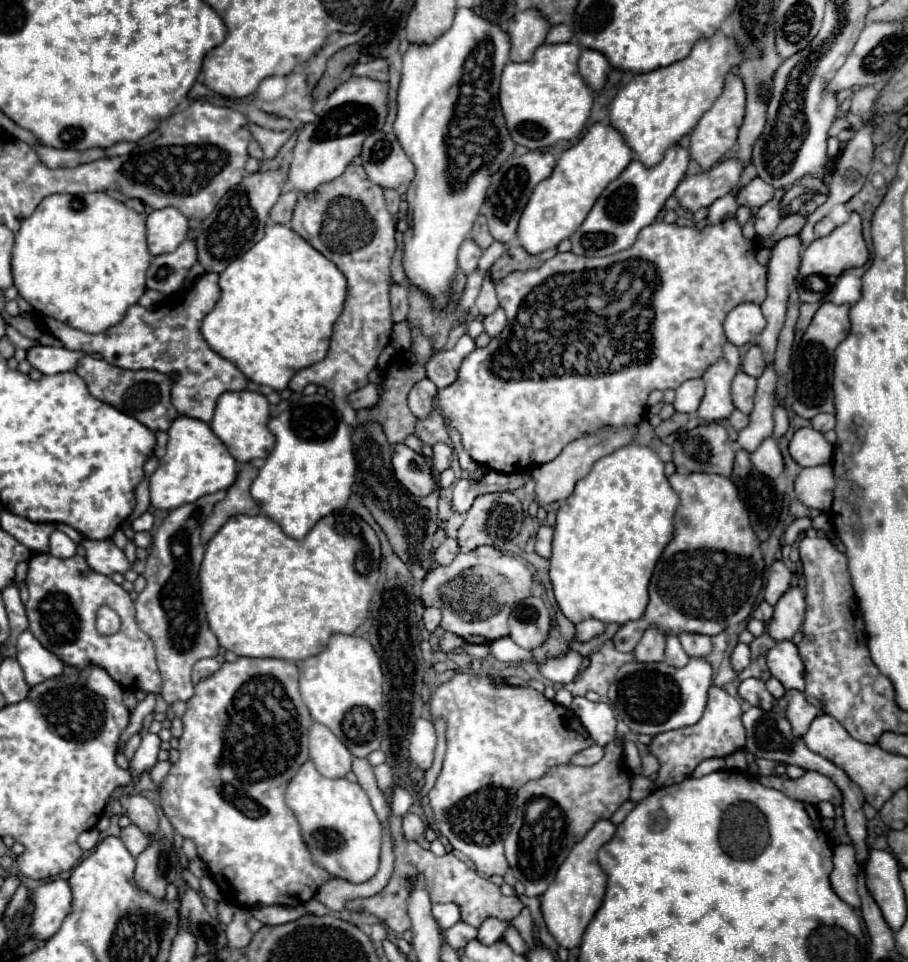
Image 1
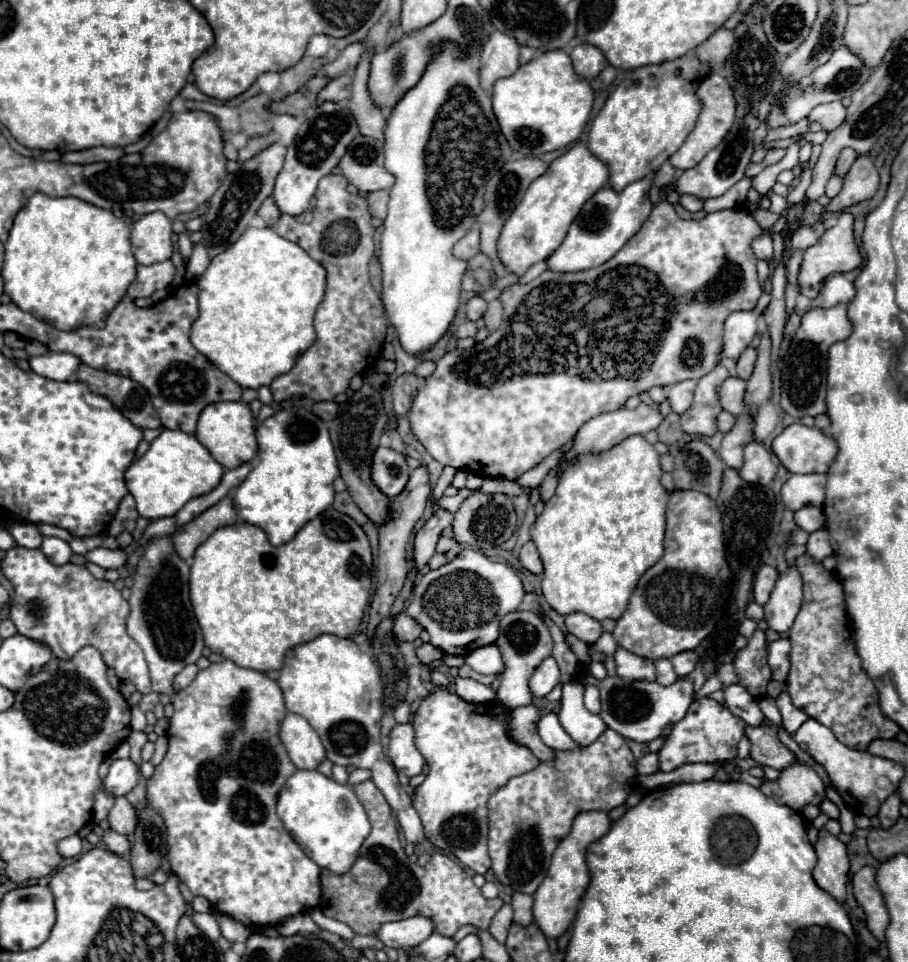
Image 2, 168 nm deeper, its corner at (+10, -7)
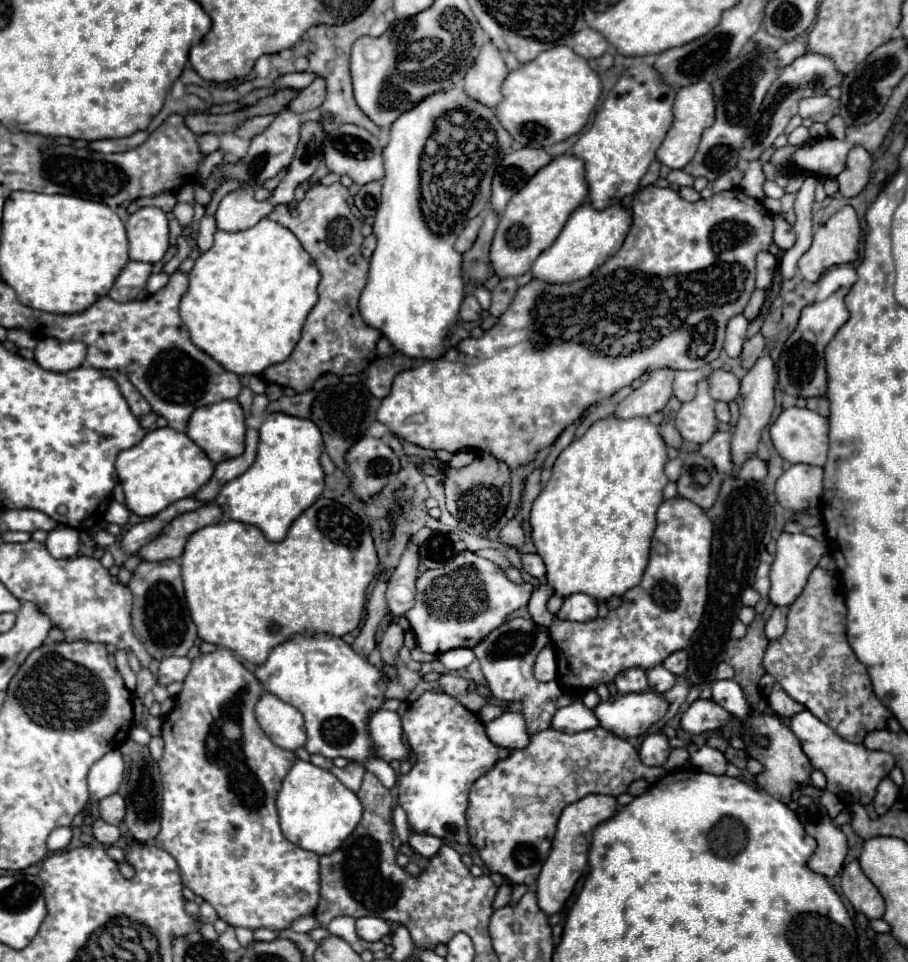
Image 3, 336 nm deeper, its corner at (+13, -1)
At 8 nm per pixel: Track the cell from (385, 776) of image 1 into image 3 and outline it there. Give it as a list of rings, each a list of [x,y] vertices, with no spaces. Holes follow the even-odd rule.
[[[349,762],[345,768],[335,768],[335,766],[331,766],[331,772],[333,772],[333,774],[335,774],[335,776],[337,776],[349,790],[357,792],[359,786],[361,786],[365,768],[363,768],[361,764],[353,764],[353,762]]]

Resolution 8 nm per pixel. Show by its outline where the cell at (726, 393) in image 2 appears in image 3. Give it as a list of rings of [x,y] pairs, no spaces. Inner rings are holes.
[[[711,370],[709,374],[709,394],[713,400],[731,402],[739,394],[739,378],[727,370]]]

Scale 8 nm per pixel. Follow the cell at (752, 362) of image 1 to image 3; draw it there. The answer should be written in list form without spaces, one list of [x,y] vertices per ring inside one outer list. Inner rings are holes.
[[[759,332],[751,340],[747,340],[745,346],[743,346],[743,354],[741,354],[743,368],[751,368],[757,362],[757,358],[763,354],[763,350],[765,350],[765,338]]]

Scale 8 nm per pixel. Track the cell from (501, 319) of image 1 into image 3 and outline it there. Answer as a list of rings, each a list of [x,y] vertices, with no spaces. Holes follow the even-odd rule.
[[[507,278],[507,280],[501,280],[495,290],[491,292],[493,294],[493,300],[491,300],[491,308],[489,308],[489,314],[499,318],[507,308],[509,308],[509,302],[513,302],[513,294],[517,292],[517,282],[515,278]]]

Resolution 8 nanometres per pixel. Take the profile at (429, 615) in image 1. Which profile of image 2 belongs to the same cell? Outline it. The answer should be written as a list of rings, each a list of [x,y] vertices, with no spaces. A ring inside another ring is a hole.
[[[402,612],[402,614],[398,614],[396,616],[396,624],[394,624],[394,634],[396,634],[396,638],[398,640],[408,640],[408,642],[414,642],[418,636],[420,636],[420,632],[422,632],[424,628],[412,618],[412,616],[408,616],[406,612]]]

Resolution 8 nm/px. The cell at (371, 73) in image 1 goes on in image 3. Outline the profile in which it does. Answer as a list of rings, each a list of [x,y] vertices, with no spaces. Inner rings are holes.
[[[315,78],[307,88],[297,92],[297,96],[289,102],[287,108],[297,112],[297,114],[303,114],[307,110],[319,108],[323,100],[325,100],[325,80],[323,78]]]

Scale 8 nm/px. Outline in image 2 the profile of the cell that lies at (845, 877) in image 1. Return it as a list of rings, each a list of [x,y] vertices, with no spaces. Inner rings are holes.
[[[822,828],[818,844],[814,848],[818,854],[818,864],[812,872],[816,884],[826,890],[834,900],[846,902],[846,882],[850,870],[846,846]]]

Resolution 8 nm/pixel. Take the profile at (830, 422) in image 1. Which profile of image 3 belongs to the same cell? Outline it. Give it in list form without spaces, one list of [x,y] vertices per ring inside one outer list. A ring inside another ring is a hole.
[[[817,396],[817,398],[807,398],[807,408],[821,414],[821,416],[829,416],[829,400],[827,396]]]

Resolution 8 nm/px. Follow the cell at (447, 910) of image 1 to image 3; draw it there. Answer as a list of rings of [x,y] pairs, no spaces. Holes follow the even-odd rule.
[[[365,916],[365,918],[357,918],[355,930],[357,930],[359,938],[363,938],[367,942],[375,942],[375,940],[381,940],[385,934],[389,934],[391,926],[383,918]]]

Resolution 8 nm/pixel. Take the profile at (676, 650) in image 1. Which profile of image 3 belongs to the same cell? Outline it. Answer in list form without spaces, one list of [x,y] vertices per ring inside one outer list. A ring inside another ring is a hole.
[[[655,666],[655,668],[647,670],[647,680],[649,680],[649,690],[653,690],[657,694],[665,694],[667,690],[673,688],[677,678],[667,668]]]

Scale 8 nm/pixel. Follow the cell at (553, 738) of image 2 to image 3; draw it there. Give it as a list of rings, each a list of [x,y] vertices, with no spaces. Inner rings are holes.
[[[513,618],[505,624],[501,624],[497,630],[493,630],[485,640],[481,640],[473,648],[477,660],[481,662],[481,670],[483,670],[483,676],[487,680],[491,694],[503,702],[521,702],[521,706],[523,706],[521,714],[527,722],[529,734],[547,730],[551,726],[551,718],[557,710],[555,702],[561,696],[561,690],[555,682],[539,682],[533,676],[533,662],[535,662],[539,650],[545,648],[547,644],[549,644],[549,634],[537,630],[533,620]],[[549,700],[551,700],[551,716],[547,716],[547,710],[545,710],[545,704]]]

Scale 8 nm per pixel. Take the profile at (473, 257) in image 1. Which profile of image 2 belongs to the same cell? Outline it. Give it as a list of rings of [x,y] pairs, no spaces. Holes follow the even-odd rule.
[[[470,230],[454,246],[454,256],[460,260],[472,260],[472,256],[476,256],[478,252],[480,252],[480,232],[478,230]]]

